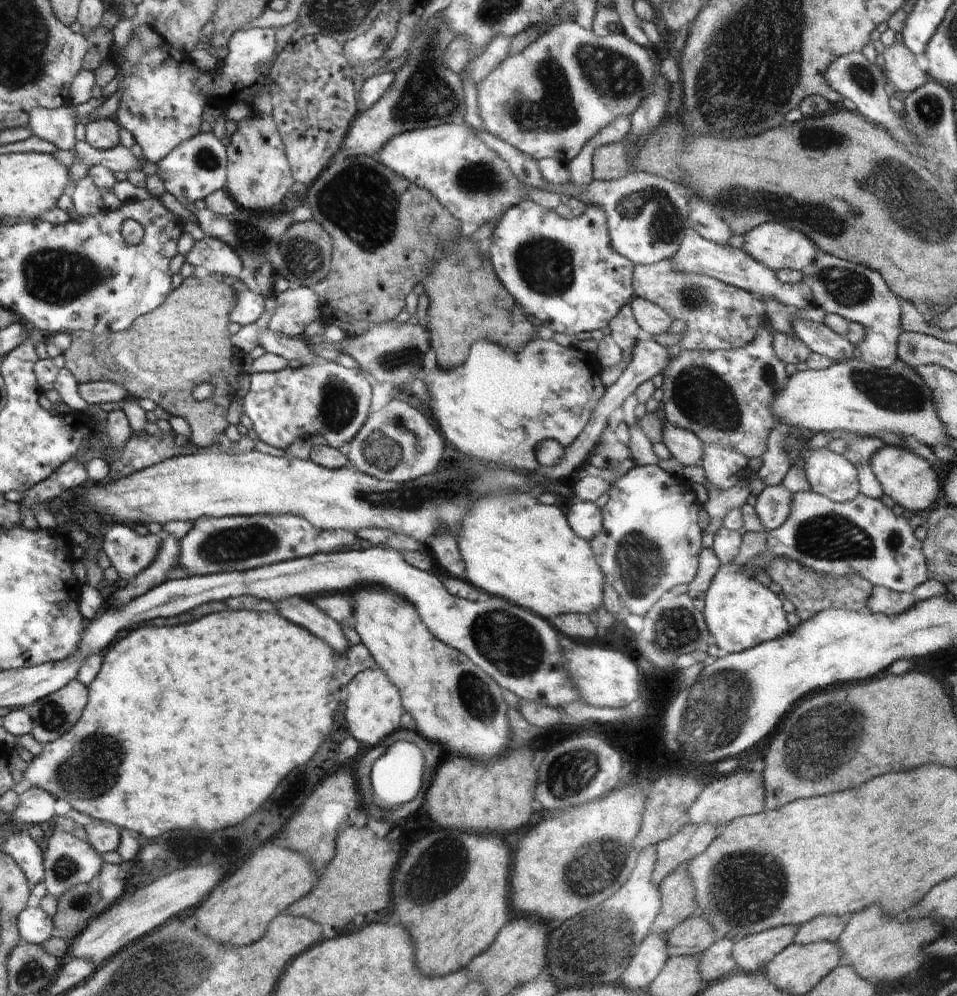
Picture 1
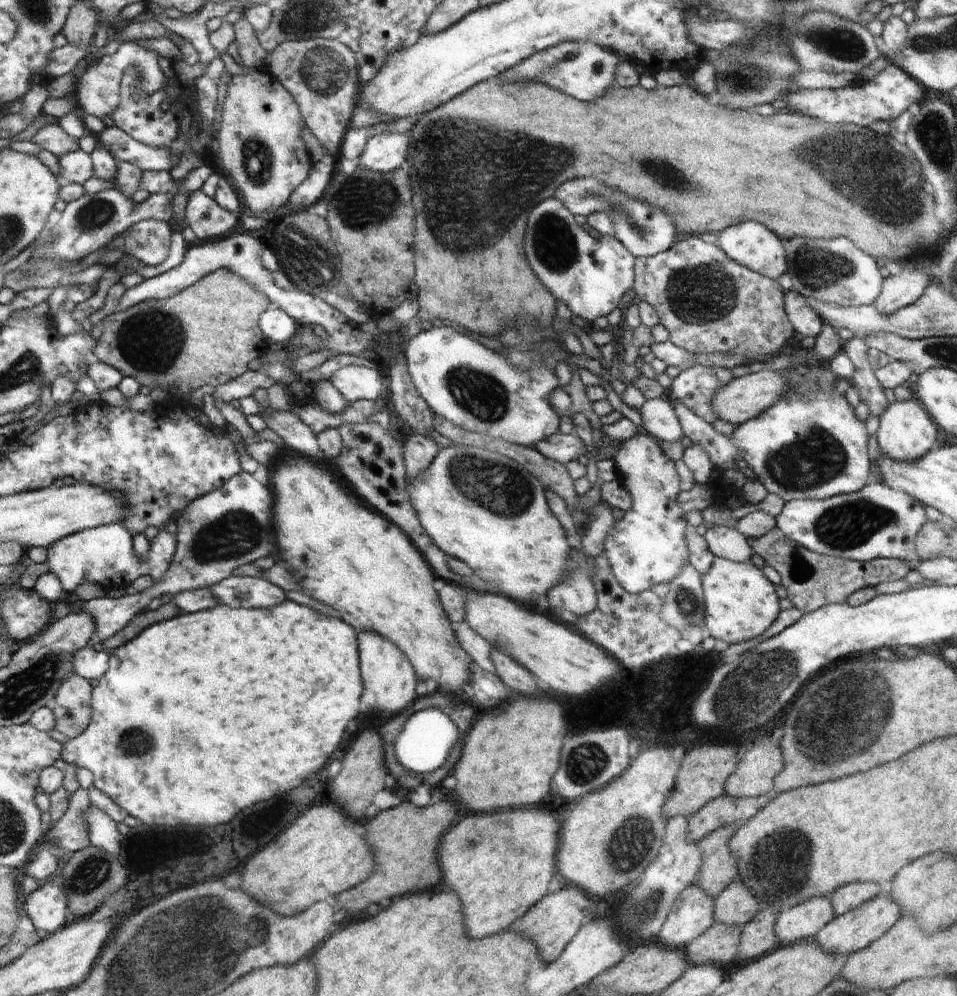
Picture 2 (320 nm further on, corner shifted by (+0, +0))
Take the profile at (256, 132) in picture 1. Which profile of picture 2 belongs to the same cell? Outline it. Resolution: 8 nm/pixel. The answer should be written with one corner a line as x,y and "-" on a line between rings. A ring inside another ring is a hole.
251,68
245,70
244,74
232,75
227,83
226,92
226,98
223,103
223,121
217,131
217,142
215,144
214,151
220,158
220,162
222,162
224,170
228,173
226,177
228,177
229,180
232,180
233,184
236,185
236,190
240,191
241,197
244,198
244,200
246,200
246,204
248,204
248,208
250,208
254,214
276,214
276,212
278,212
278,208
286,204
286,200
292,197
296,188
307,180
307,177
311,172
310,166
312,166
312,158
308,156
306,146
304,146
304,140
302,140
304,120
302,120
303,113
299,109
299,103
296,102
296,99
291,91
289,91
287,87
285,87
279,79
276,79
267,69
259,71
259,69

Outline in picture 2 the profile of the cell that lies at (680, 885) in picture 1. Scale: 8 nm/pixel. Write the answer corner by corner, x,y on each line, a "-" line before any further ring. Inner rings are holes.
724,826
698,842
703,851
703,864
696,883
714,898
735,880
735,875
738,875
738,860
728,847
735,830
733,826

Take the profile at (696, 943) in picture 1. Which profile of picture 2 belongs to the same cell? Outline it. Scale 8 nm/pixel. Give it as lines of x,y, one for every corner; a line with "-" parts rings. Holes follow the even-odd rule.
733,881
715,898
715,922
746,925
763,907
741,881

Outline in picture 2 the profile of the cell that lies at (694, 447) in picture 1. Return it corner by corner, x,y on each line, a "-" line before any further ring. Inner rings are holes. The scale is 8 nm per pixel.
652,399
647,400
641,407
643,426
654,438
662,442
673,443
682,440
684,430
666,400

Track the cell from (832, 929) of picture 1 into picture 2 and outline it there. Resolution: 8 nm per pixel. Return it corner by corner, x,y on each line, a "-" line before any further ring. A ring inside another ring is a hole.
858,882
858,884
840,886
834,894
829,895
835,917
844,915
846,912
874,899
882,887
878,884
872,884
872,882
864,882
864,884

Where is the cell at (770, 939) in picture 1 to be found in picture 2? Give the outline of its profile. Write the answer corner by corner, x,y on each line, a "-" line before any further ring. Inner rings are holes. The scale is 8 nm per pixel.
817,895
780,912
774,930
781,946
803,940
811,941
834,918
835,913
828,896

